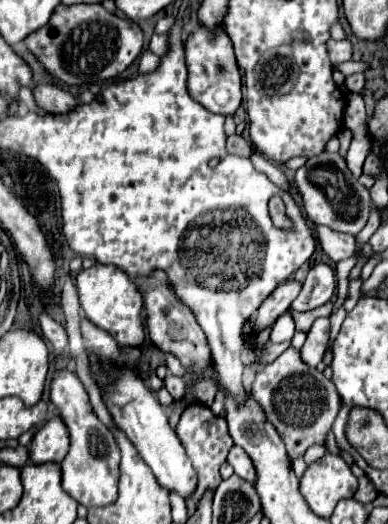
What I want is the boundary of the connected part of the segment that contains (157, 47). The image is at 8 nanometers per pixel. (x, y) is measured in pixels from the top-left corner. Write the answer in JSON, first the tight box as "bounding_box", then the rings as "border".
{"bounding_box":[149,34,169,56],"border":[[[154,34],[149,44],[149,50],[158,56],[162,56],[168,51],[168,36],[169,34]]]}

